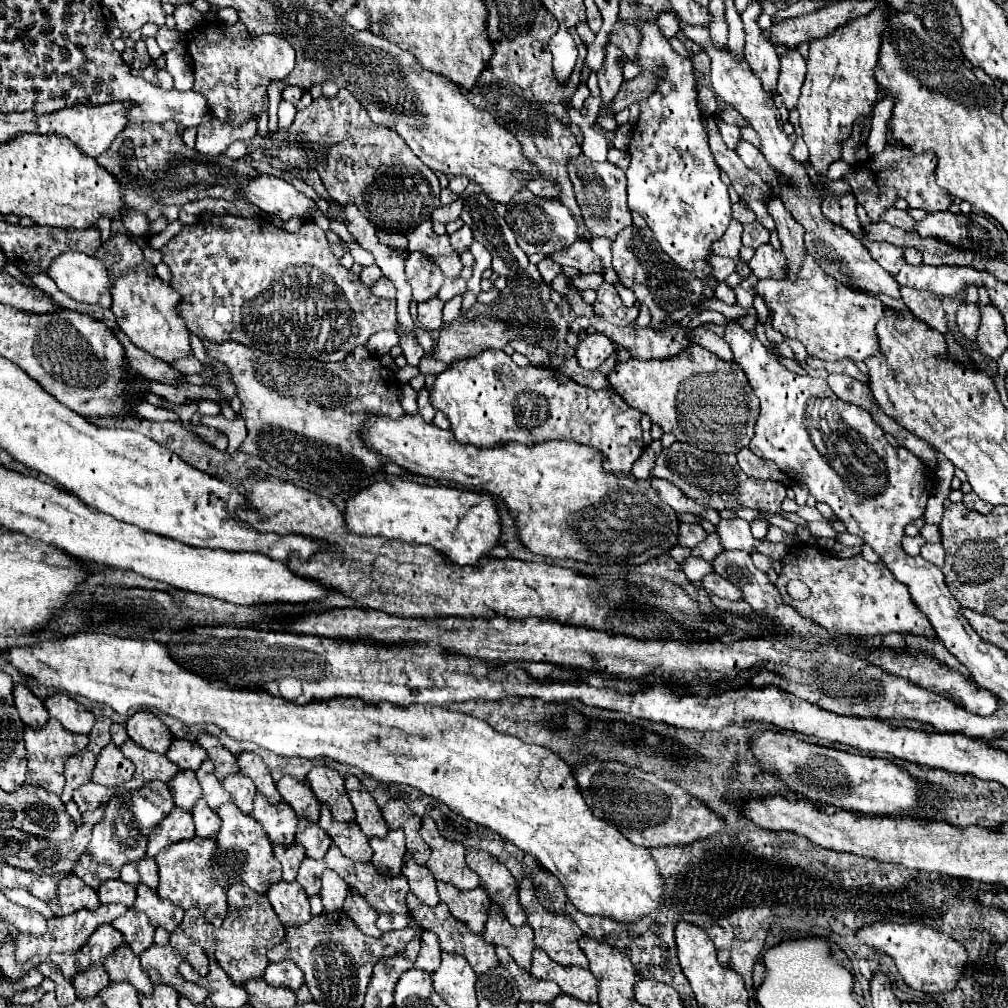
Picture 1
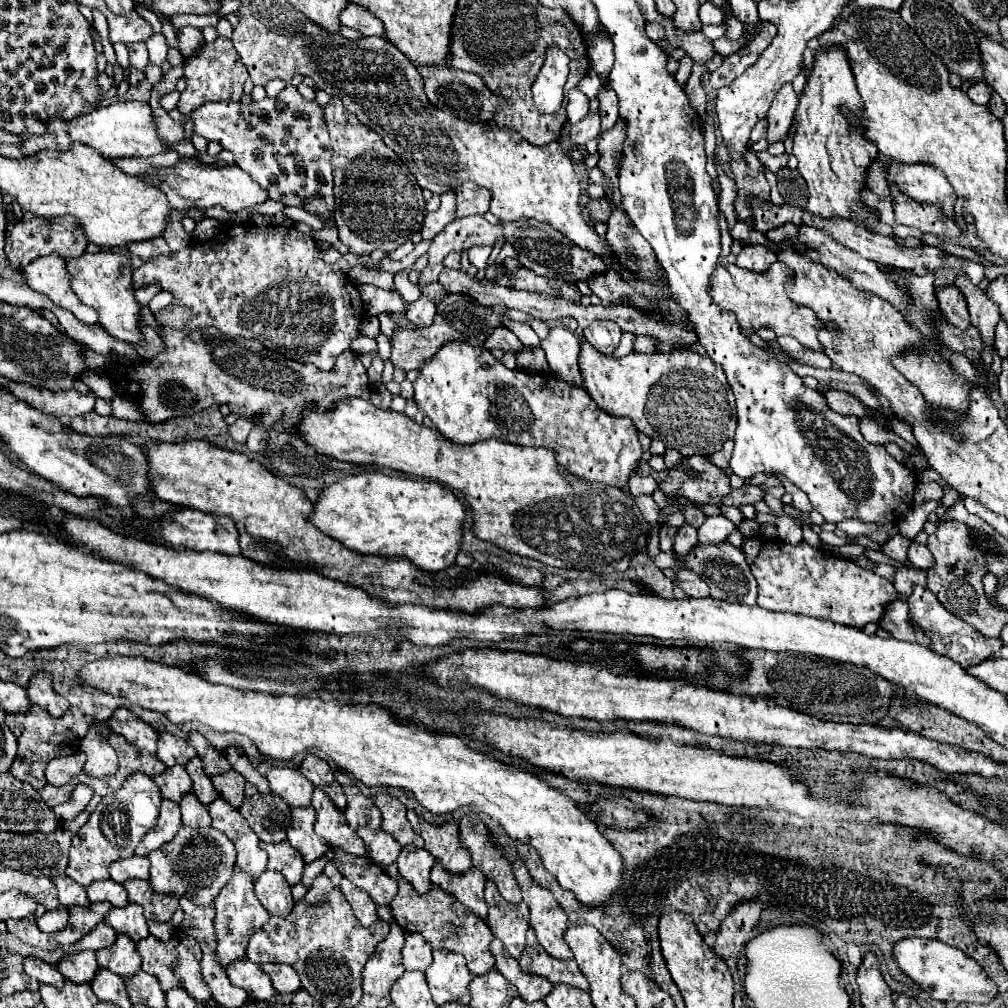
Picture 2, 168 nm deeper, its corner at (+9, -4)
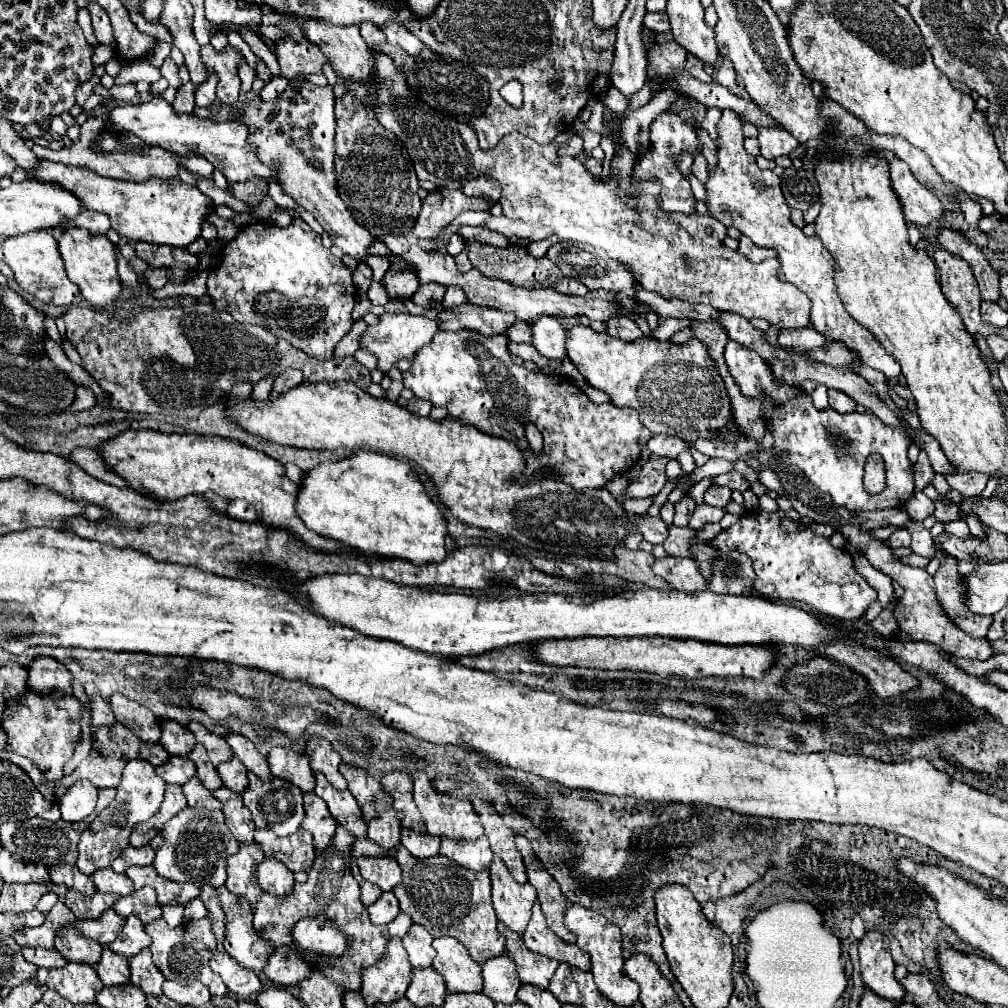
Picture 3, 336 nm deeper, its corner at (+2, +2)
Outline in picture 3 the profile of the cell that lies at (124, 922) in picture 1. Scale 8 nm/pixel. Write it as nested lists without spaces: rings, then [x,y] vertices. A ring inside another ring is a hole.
[[[144,886],[140,890],[134,890],[130,896],[118,898],[112,906],[122,918],[128,918],[130,914],[138,916],[144,924],[162,918],[160,904],[156,900],[156,892],[150,886]]]

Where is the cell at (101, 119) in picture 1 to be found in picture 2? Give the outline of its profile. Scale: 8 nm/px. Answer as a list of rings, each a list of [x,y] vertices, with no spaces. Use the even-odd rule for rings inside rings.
[[[113,102],[111,106],[95,108],[93,112],[87,112],[71,122],[63,118],[51,118],[47,120],[47,132],[43,136],[31,136],[21,134],[23,142],[19,144],[19,150],[25,154],[33,154],[39,150],[53,150],[53,148],[69,148],[71,142],[81,142],[97,148],[101,156],[105,158],[133,158],[133,156],[155,156],[165,150],[175,150],[183,156],[197,156],[199,152],[189,140],[181,140],[171,146],[163,146],[155,134],[155,124],[151,122],[151,108],[147,102]]]

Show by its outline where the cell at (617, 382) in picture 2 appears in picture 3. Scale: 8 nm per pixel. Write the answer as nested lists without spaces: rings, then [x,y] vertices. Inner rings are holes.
[[[578,324],[566,334],[566,352],[588,384],[606,392],[612,404],[634,408],[652,434],[672,434],[692,444],[700,436],[710,438],[724,430],[728,416],[732,416],[724,380],[712,358],[708,358],[708,350],[704,350],[704,344],[696,338],[686,344],[656,338],[624,342]]]

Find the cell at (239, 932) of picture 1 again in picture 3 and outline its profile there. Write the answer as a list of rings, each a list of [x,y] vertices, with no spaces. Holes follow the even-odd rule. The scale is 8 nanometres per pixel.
[[[240,844],[238,852],[228,856],[228,880],[226,888],[234,894],[246,896],[250,904],[254,906],[256,898],[262,894],[258,882],[256,882],[256,866],[264,860],[262,846],[252,844]]]

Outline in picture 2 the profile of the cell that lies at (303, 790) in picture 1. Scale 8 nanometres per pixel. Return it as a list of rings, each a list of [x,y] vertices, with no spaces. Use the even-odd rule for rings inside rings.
[[[271,768],[267,772],[271,792],[281,796],[289,808],[303,808],[311,804],[311,794],[315,786],[293,768]]]

